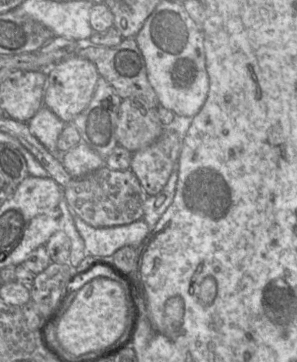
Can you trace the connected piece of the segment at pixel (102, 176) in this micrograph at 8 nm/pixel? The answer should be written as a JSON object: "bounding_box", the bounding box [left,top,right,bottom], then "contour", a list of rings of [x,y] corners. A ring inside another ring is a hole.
{"bounding_box":[63,164,148,227],"contour":[[[105,164],[86,176],[71,179],[63,190],[73,215],[93,227],[125,225],[142,219],[148,197],[131,169],[112,170]]]}

